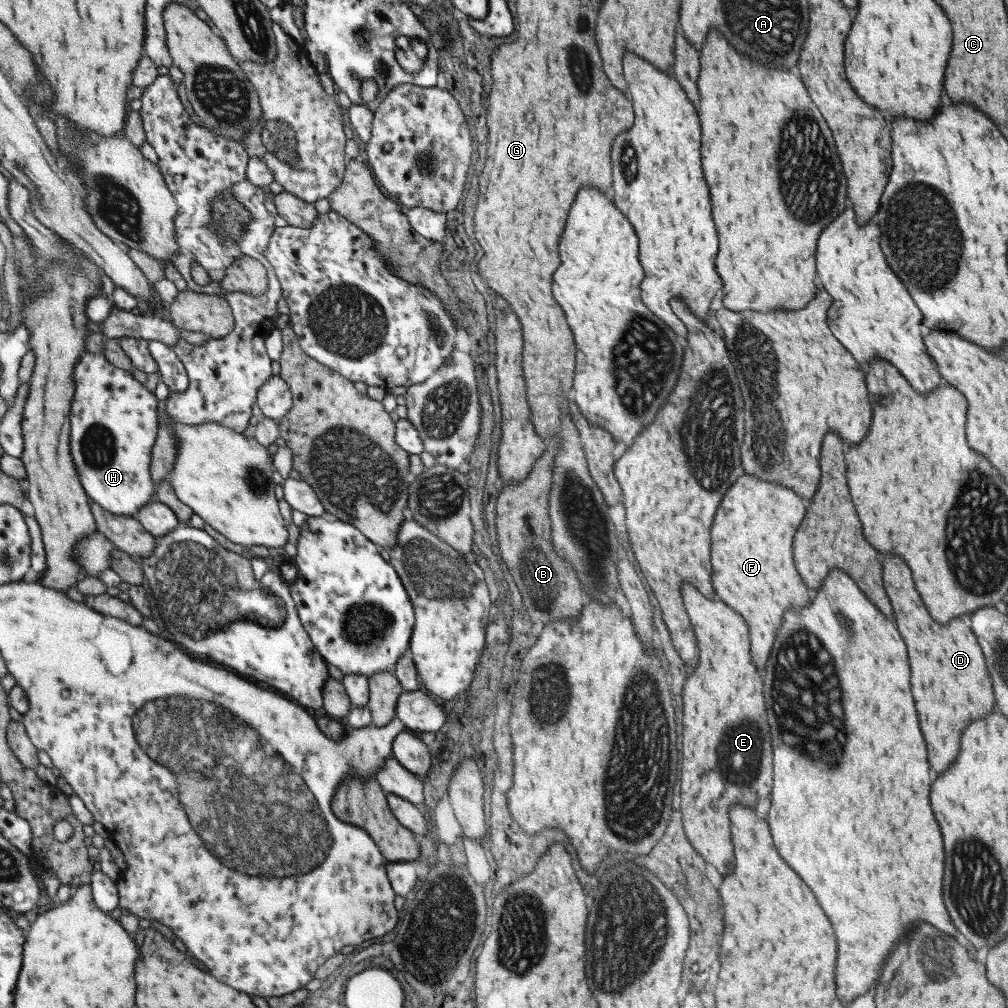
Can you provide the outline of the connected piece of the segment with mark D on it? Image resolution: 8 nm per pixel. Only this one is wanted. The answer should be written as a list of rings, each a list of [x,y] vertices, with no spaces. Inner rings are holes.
[[[885,556],[883,588],[893,606],[899,636],[907,646],[913,700],[927,746],[927,760],[935,776],[939,776],[953,764],[959,752],[961,732],[969,720],[985,716],[995,706],[991,679],[985,668],[982,650],[971,629],[963,624],[963,618],[955,617],[945,626],[935,624],[913,590],[909,568],[905,568],[901,558]]]

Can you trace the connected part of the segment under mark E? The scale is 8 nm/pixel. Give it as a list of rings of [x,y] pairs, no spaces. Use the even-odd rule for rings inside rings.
[[[691,584],[681,585],[680,596],[682,598],[685,612],[687,613],[692,631],[696,638],[696,645],[698,646],[698,663],[695,668],[691,668],[689,675],[686,677],[683,685],[683,736],[681,736],[681,816],[683,816],[683,830],[689,844],[699,853],[699,856],[704,862],[709,862],[711,866],[715,866],[715,870],[725,876],[725,874],[731,874],[733,872],[733,866],[735,866],[735,860],[733,860],[732,842],[730,839],[730,824],[727,812],[731,804],[741,804],[741,806],[755,806],[759,802],[759,798],[765,798],[769,796],[769,790],[771,790],[771,746],[769,746],[769,726],[767,726],[767,718],[765,718],[765,706],[763,706],[763,696],[761,696],[761,678],[759,674],[755,672],[755,666],[751,664],[751,658],[749,658],[749,640],[747,640],[747,626],[745,622],[741,620],[741,616],[729,612],[729,608],[719,602],[719,600],[707,600],[703,598]],[[711,770],[715,772],[713,778],[717,778],[717,786],[721,784],[723,792],[717,790],[717,798],[711,794]]]

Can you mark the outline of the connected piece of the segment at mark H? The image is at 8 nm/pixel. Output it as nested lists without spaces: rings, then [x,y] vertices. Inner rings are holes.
[[[83,354],[79,357],[79,362],[73,367],[73,372],[71,373],[71,379],[74,384],[74,396],[70,400],[69,407],[69,453],[71,453],[71,459],[73,459],[73,464],[75,464],[75,471],[77,471],[77,477],[79,477],[79,483],[83,488],[85,494],[95,502],[99,504],[103,510],[115,514],[117,516],[129,516],[129,518],[134,517],[137,514],[137,510],[151,502],[151,492],[156,491],[156,485],[151,481],[149,477],[149,463],[150,463],[150,453],[152,446],[156,438],[156,432],[158,429],[158,412],[157,412],[157,401],[155,400],[154,392],[147,390],[145,387],[141,386],[141,383],[137,382],[130,373],[126,370],[121,370],[113,366],[104,355],[96,354]]]

